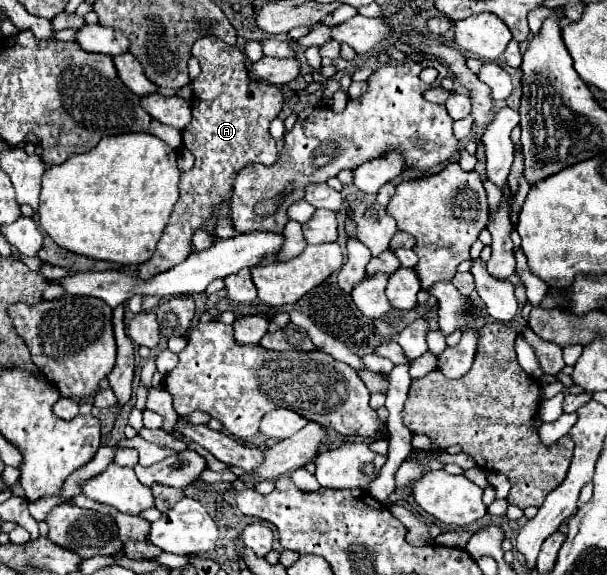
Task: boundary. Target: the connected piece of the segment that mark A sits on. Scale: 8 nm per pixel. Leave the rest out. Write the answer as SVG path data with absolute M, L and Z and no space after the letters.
M201 38L193 44L191 52L199 60L201 74L191 80L193 120L183 130L183 144L195 156L195 166L181 174L179 204L171 214L155 256L139 264L139 278L151 278L183 262L191 254L191 238L195 230L203 228L211 216L217 218L213 234L223 240L233 238L233 220L221 212L221 204L231 204L235 174L249 164L271 166L279 158L277 142L269 134L269 124L283 108L281 88L263 80L253 80L247 70L245 54L237 46L229 46L219 38Z

